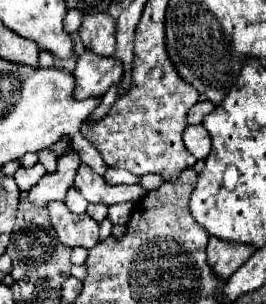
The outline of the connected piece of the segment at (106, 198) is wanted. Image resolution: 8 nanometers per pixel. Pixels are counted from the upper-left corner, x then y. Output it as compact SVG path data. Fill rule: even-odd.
M89 166L79 168L79 184L75 180L75 190L87 198L87 202L103 202L107 206L119 204L119 202L133 202L141 200L147 192L141 184L131 184L131 186L111 186L103 180L103 176L95 174Z

